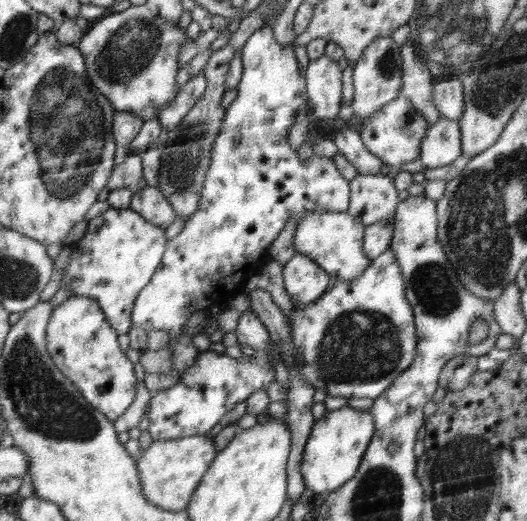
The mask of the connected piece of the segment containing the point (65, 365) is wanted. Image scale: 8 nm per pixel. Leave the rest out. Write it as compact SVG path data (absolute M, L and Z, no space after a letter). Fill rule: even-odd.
M85 295L68 298L52 310L45 334L54 365L78 388L90 406L111 422L124 415L137 392L134 363L120 350L118 332L106 321L99 303Z

